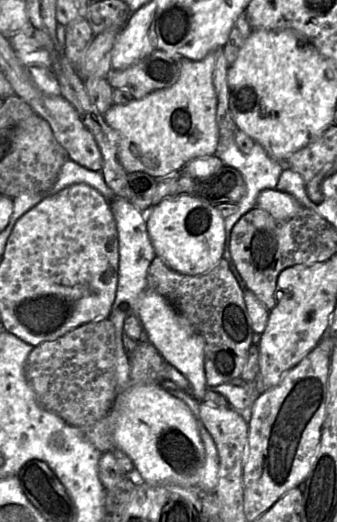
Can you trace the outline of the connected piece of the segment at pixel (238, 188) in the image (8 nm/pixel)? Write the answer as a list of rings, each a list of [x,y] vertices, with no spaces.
[[[223,165],[214,174],[205,178],[195,178],[192,194],[199,200],[205,200],[211,205],[218,203],[238,203],[246,192],[246,185],[240,172]]]

